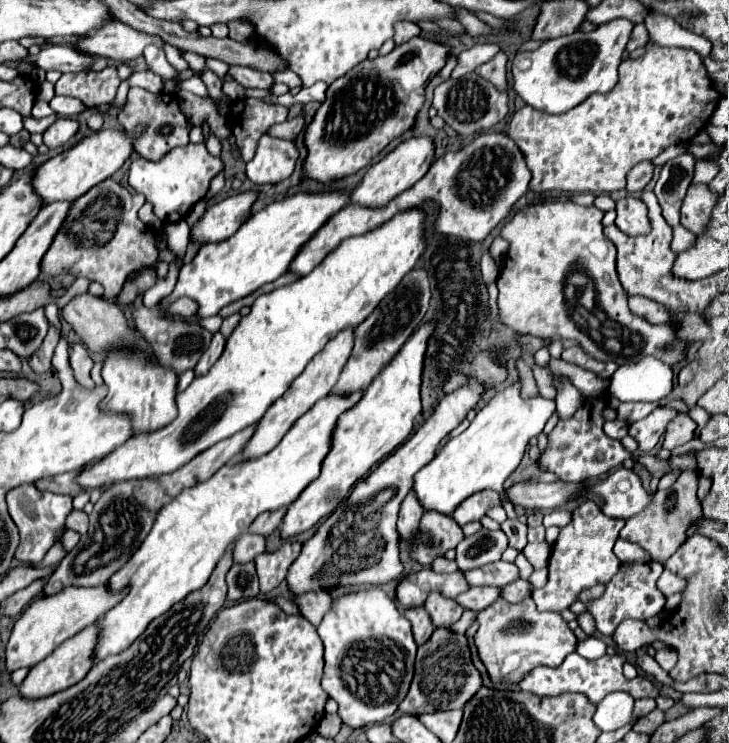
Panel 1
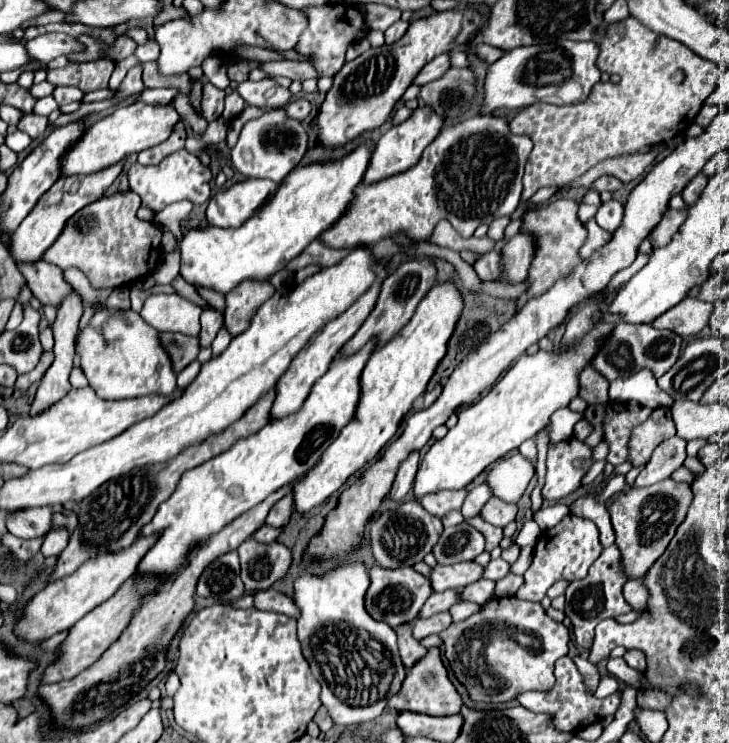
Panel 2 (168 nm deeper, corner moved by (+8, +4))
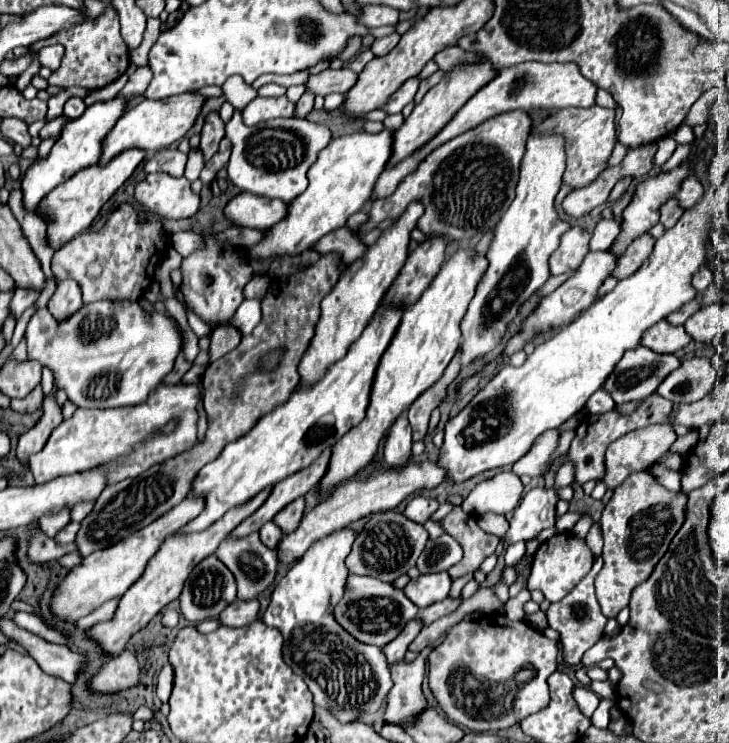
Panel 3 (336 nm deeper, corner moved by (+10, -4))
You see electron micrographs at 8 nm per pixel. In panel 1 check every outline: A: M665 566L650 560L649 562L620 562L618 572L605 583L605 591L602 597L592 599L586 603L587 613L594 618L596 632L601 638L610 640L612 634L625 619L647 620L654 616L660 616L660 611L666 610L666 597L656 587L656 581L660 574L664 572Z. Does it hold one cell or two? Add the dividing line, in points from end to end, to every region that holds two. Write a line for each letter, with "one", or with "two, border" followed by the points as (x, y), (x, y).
A: one

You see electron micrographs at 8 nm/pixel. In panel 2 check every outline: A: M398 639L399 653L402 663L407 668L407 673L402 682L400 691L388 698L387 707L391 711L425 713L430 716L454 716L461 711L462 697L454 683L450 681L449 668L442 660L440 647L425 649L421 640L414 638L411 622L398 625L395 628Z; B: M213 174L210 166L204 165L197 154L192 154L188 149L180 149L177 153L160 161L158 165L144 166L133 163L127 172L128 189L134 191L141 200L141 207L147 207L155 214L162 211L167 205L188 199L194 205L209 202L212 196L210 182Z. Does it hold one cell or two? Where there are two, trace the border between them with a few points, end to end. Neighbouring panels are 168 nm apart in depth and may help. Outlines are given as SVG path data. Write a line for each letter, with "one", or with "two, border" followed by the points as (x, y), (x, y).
A: two, border (427, 649), (423, 656), (407, 668)
B: one

